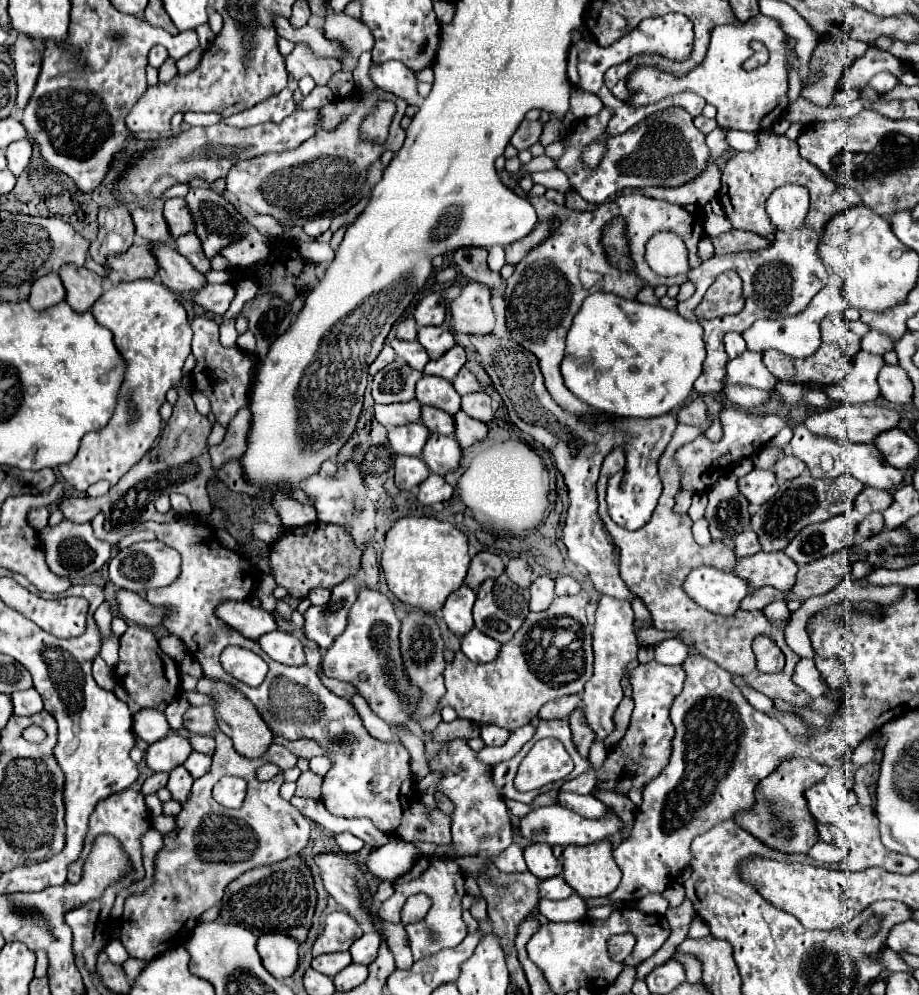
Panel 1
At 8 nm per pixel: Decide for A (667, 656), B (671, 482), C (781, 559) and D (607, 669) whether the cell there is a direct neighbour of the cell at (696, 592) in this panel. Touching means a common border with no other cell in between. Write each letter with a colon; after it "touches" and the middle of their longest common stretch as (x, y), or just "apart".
A: apart
B: touches (695, 601)
C: touches (742, 577)
D: apart

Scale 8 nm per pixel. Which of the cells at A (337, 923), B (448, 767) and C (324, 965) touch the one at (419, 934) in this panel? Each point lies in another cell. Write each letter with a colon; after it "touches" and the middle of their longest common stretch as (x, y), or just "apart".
A: apart
B: touches (458, 866)
C: apart

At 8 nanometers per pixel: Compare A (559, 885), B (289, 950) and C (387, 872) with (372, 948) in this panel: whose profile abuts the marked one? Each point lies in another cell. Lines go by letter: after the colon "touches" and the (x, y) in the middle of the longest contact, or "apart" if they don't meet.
A: apart
B: apart
C: apart

